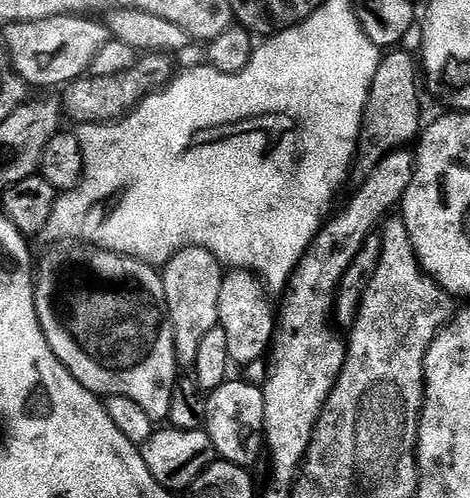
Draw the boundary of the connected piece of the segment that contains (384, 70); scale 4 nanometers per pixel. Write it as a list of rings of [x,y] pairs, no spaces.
[[[387,51],[380,56],[379,66],[377,67],[377,75],[373,75],[373,83],[371,84],[371,90],[369,91],[369,99],[367,100],[367,105],[363,109],[363,126],[359,132],[359,144],[357,146],[357,169],[360,169],[363,175],[371,174],[374,168],[377,167],[379,163],[390,153],[394,153],[395,150],[401,149],[411,144],[420,136],[421,124],[419,125],[419,120],[423,117],[423,109],[419,106],[419,85],[421,89],[421,73],[417,68],[417,61],[412,54],[406,53],[404,51]]]

